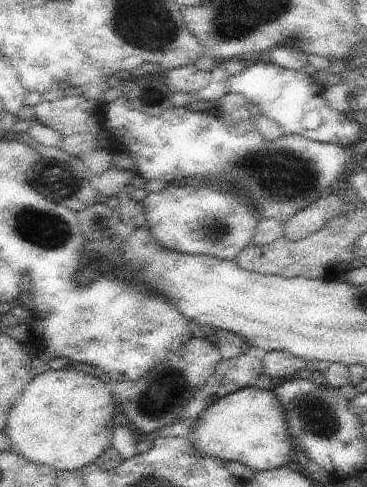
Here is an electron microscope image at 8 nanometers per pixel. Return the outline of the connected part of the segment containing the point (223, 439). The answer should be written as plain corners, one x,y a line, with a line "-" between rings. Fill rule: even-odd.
249,386
226,395
211,404
198,417
195,427
192,429
194,437
190,440
195,448
201,454
219,458
225,463
229,461
241,462
255,471
272,470
294,464
296,447
289,431
283,404
274,390
266,391
257,386

